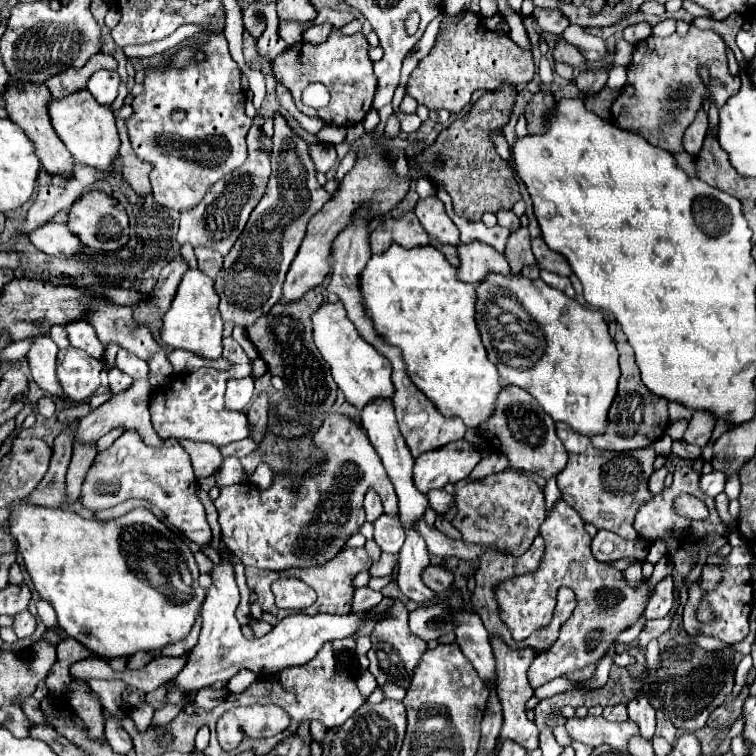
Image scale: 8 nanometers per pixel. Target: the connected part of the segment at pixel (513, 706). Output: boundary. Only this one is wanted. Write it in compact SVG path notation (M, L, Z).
M491 636L491 646L495 652L495 662L499 668L499 688L497 688L497 696L501 700L503 706L503 730L501 730L501 740L515 740L517 744L521 744L523 748L535 750L539 748L539 730L535 728L533 722L527 720L525 716L525 702L533 696L533 688L527 682L527 670L535 658L535 648L509 648L501 636Z

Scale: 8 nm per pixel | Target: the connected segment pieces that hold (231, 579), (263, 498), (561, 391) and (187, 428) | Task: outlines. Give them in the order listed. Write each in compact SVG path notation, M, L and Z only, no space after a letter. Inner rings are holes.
M223 556L221 562L209 572L213 584L207 588L205 602L201 606L201 616L203 616L203 628L197 646L189 652L187 666L177 674L173 684L177 690L167 692L167 702L179 704L189 690L199 690L205 688L217 680L227 682L231 680L241 668L249 668L255 674L271 674L279 672L289 666L301 666L307 664L323 642L333 642L337 638L347 638L355 634L359 628L361 620L365 614L345 614L345 616L333 616L333 614L317 614L317 616L307 616L307 614L293 614L283 618L269 634L263 638L247 640L241 632L241 624L235 618L235 608L239 604L239 588L235 582L235 572L233 572L233 562L229 556Z
M341 414L325 418L323 426L313 440L321 450L327 468L323 476L315 480L299 480L297 490L291 488L287 478L273 478L271 488L259 490L251 482L219 488L215 508L219 510L221 540L243 562L243 566L255 566L265 570L285 570L291 566L309 568L331 560L343 550L347 542L347 502L349 494L363 492L373 486L381 500L385 514L397 514L397 496L393 484L367 440L363 426Z
M477 240L469 244L461 242L457 244L457 254L459 254L457 278L471 284L477 284L481 280L475 287L479 330L507 332L507 326L511 326L523 332L523 334L513 332L505 336L481 336L483 346L487 348L487 356L497 366L503 384L515 384L527 390L555 422L567 422L573 430L585 436L603 432L607 408L611 406L611 400L615 398L617 392L619 364L617 348L611 342L601 310L583 306L573 298L569 300L563 292L551 288L541 278L529 280L523 274L511 274L505 256L483 242ZM485 274L489 276L483 280ZM523 284L541 284L539 314L531 310L531 298L523 298L523 292L529 290ZM505 298L517 298L521 308L505 308L503 306ZM485 320L497 320L499 324L485 324Z
M229 336L223 338L223 356L233 362L227 370L215 368L199 368L199 372L191 372L185 376L175 376L169 384L159 386L151 394L151 422L155 432L163 438L175 440L193 440L193 442L209 442L215 446L225 446L235 440L243 440L249 436L251 428L247 424L245 412L231 412L225 408L226 383L230 378L249 376L251 362L245 350Z

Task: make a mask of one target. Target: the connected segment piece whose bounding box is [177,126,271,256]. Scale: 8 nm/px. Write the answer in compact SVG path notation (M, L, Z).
M253 126L247 134L249 156L245 164L237 168L233 174L229 174L227 178L223 178L223 182L217 182L215 186L211 186L199 206L195 206L191 212L181 212L181 226L177 234L177 242L181 246L183 244L191 244L193 248L205 246L205 248L217 250L221 256L227 256L227 252L233 248L233 244L237 242L237 238L241 236L249 220L251 210L261 200L271 174L269 158L259 148L259 136L261 136L261 128Z

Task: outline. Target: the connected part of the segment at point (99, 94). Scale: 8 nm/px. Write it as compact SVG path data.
M97 70L89 82L87 82L87 90L95 96L95 100L103 106L109 106L115 98L117 98L117 90L119 90L119 74L111 72L111 70Z

